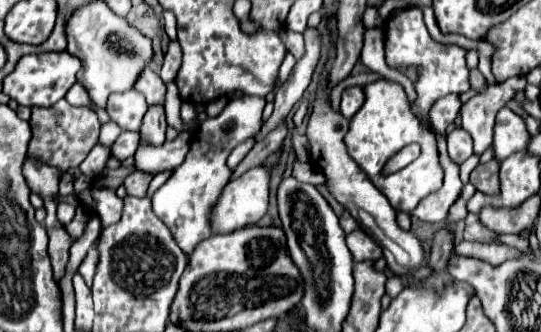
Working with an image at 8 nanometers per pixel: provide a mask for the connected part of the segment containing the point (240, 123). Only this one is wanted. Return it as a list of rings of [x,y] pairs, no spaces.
[[[244,95],[240,99],[230,99],[224,111],[218,117],[206,119],[200,123],[198,131],[192,137],[190,151],[182,165],[178,165],[170,179],[152,195],[152,207],[158,219],[162,219],[168,229],[172,231],[178,247],[184,253],[192,253],[194,247],[212,235],[210,217],[216,205],[216,199],[222,193],[222,187],[228,183],[232,171],[226,165],[230,151],[240,145],[242,141],[254,137],[262,127],[262,111],[264,111],[264,97]]]

